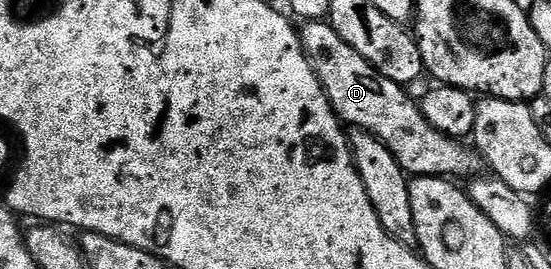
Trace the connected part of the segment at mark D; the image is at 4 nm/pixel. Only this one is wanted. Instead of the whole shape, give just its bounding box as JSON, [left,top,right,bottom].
[299,22,483,178]

